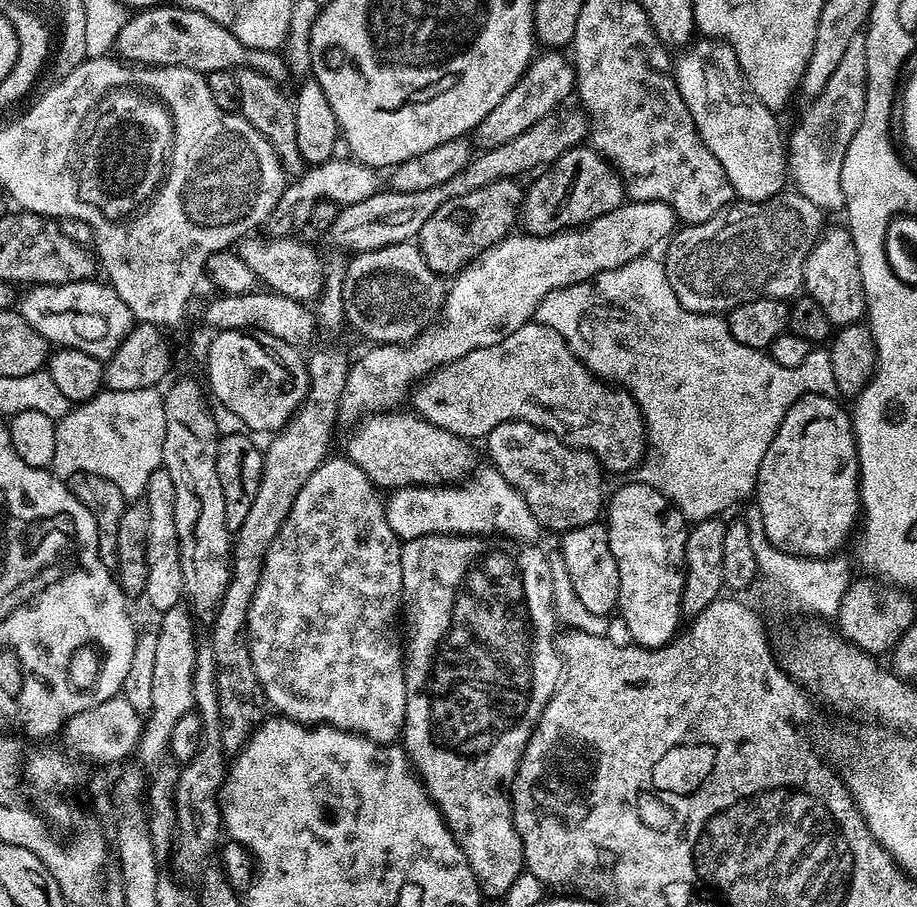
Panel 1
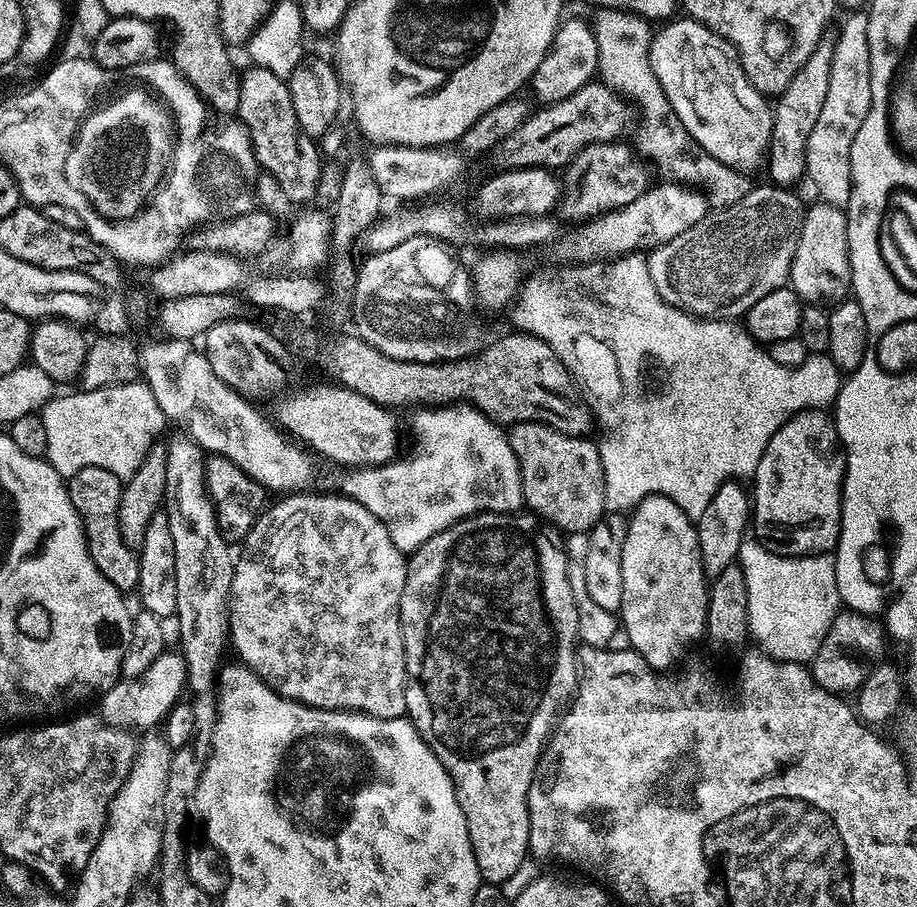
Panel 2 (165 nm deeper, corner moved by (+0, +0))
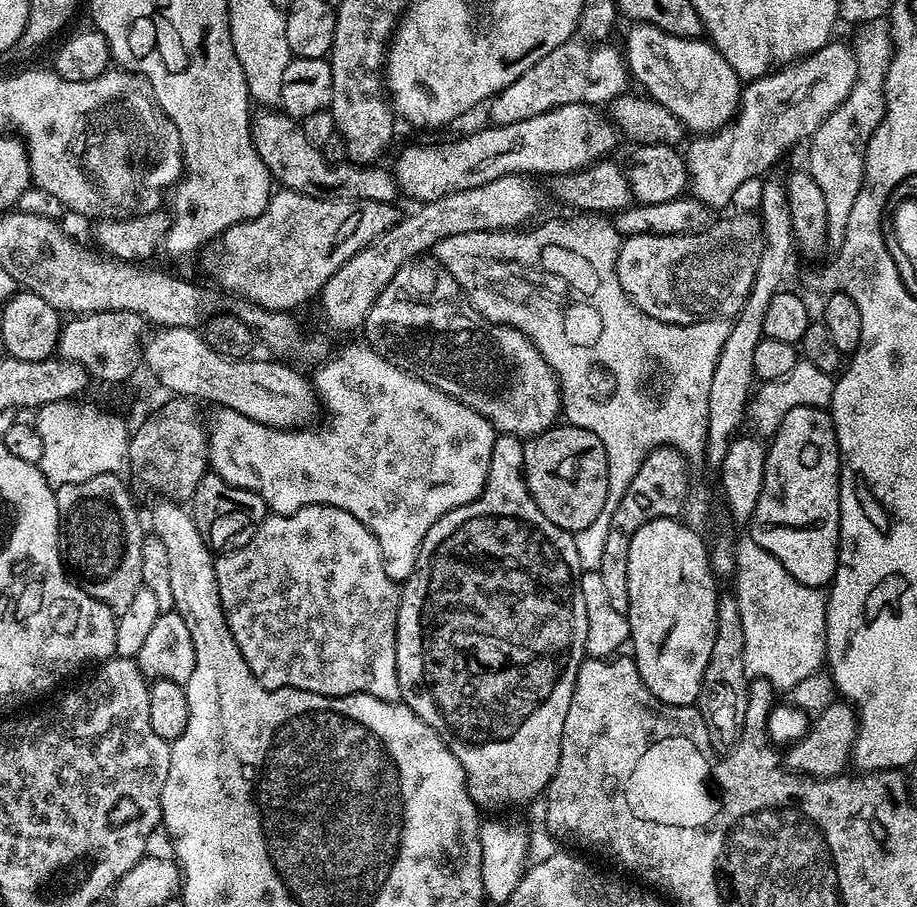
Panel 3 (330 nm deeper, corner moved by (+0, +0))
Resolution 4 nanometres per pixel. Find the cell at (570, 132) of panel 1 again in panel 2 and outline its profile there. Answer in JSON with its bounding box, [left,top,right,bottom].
[498,82,630,169]

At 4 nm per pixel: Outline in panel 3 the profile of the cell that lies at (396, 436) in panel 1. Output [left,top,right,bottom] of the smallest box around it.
[142,327,318,430]

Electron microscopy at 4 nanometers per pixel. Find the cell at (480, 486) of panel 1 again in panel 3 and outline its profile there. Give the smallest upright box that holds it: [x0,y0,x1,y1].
[206,342,498,582]

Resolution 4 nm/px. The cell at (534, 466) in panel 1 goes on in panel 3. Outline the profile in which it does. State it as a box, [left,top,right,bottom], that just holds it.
[523,422,608,534]

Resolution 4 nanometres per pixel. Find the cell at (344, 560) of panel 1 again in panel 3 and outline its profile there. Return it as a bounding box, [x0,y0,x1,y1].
[215,504,400,702]

